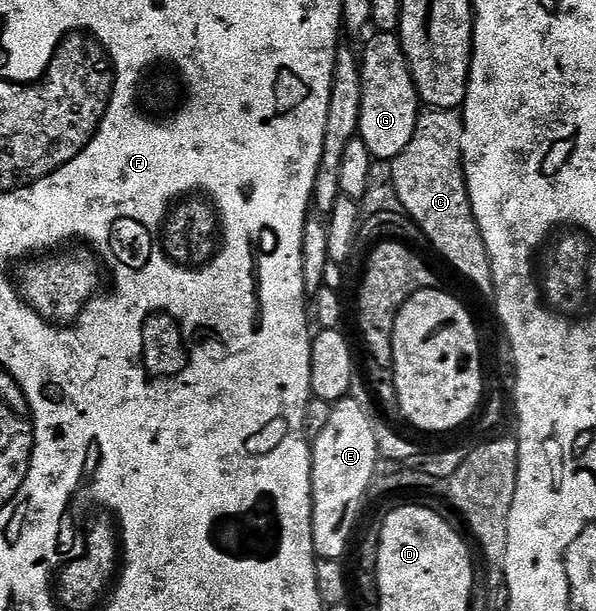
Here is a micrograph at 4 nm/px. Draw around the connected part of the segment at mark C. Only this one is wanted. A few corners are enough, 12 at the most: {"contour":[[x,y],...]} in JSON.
{"contour":[[460,110],[418,114],[396,202],[471,286],[491,257],[465,180]]}

